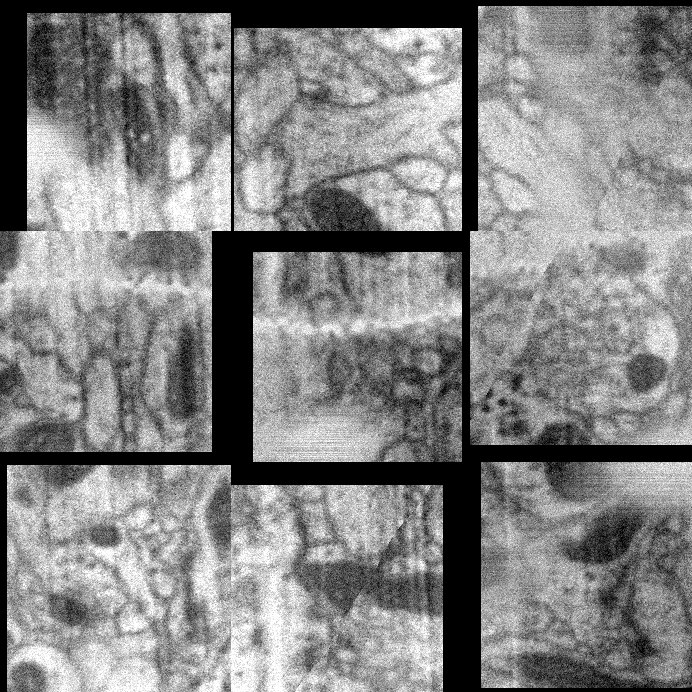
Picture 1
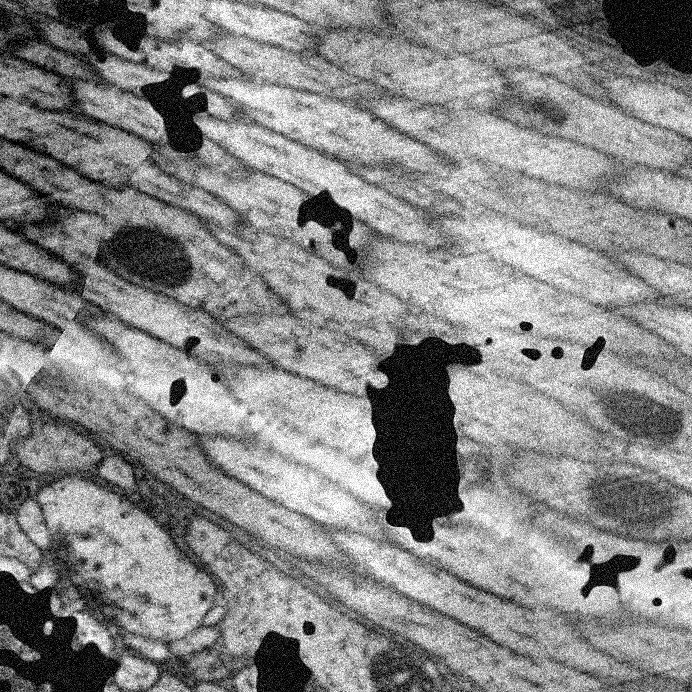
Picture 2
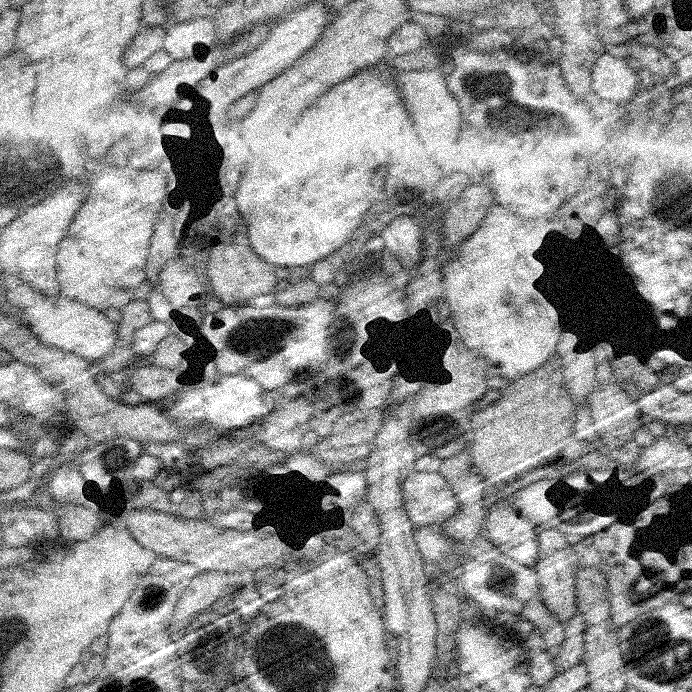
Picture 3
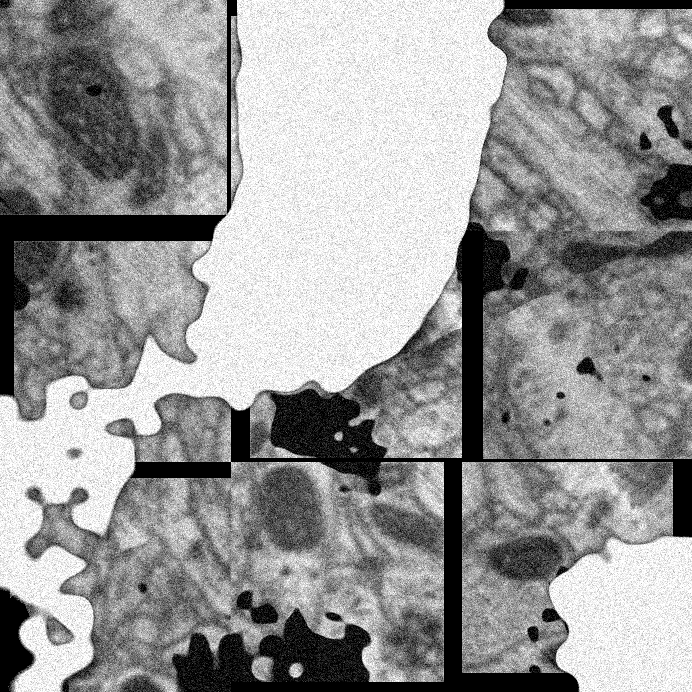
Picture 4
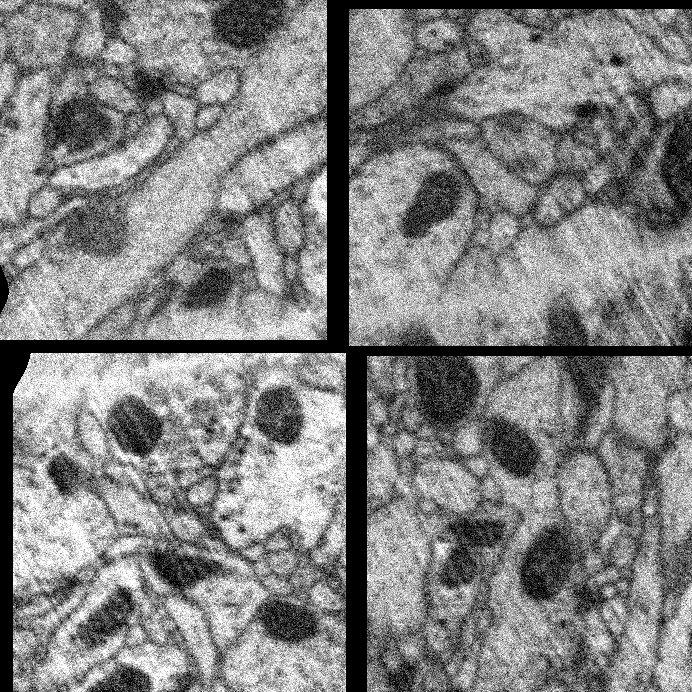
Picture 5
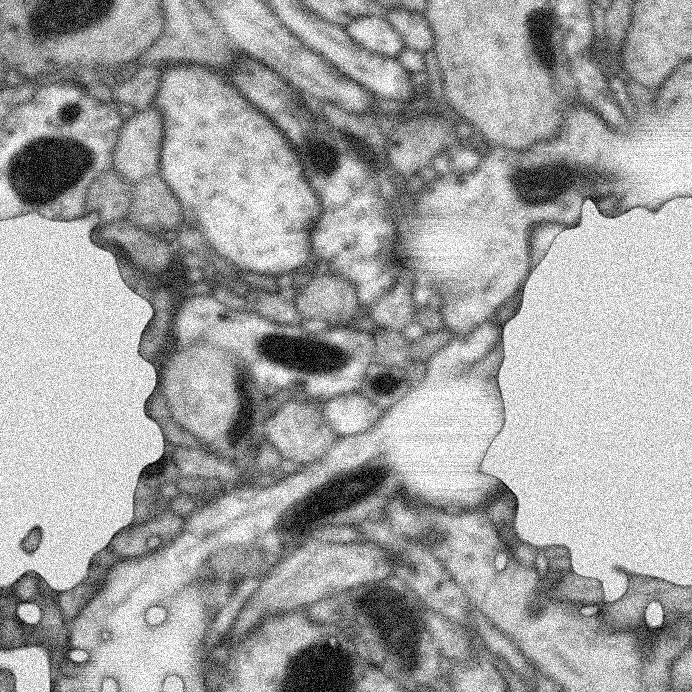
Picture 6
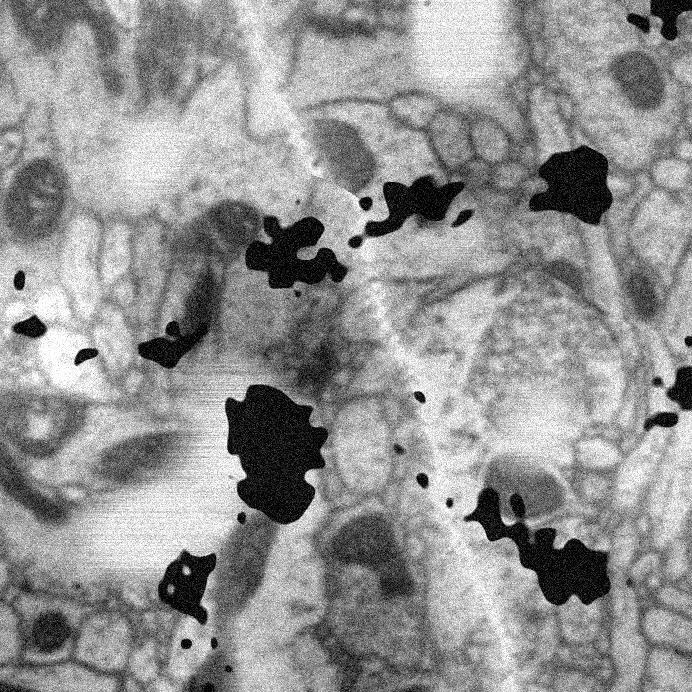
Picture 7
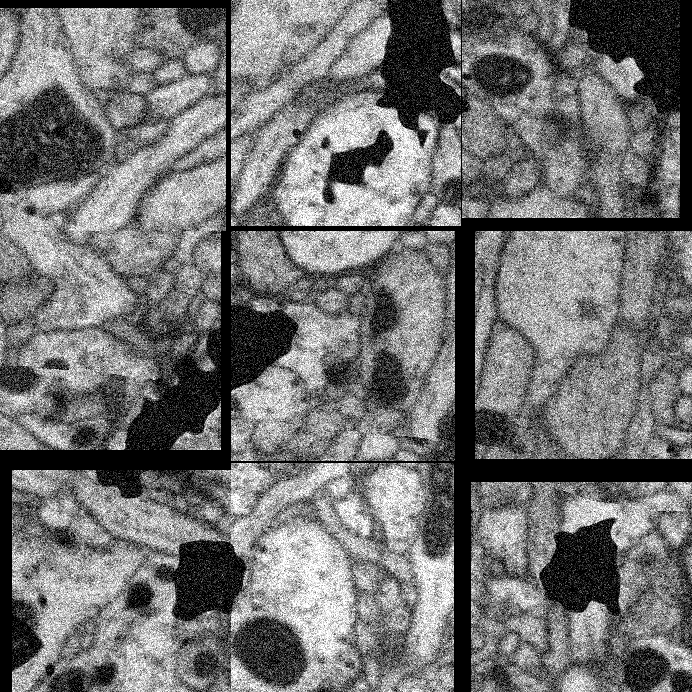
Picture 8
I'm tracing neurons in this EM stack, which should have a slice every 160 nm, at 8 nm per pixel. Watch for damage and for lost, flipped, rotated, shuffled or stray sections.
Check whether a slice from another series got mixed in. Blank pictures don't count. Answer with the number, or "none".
2

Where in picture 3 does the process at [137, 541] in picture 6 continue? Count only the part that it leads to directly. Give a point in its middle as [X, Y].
[428, 502]

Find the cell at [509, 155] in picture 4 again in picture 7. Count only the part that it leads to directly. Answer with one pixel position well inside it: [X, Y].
[491, 143]

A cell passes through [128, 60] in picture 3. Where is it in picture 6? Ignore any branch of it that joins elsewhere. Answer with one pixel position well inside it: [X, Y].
[417, 34]

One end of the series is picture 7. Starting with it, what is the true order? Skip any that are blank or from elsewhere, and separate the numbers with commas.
7, 1, 4, 5, 8, 3, 6

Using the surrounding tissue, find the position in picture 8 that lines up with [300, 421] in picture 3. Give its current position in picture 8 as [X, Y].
[334, 422]

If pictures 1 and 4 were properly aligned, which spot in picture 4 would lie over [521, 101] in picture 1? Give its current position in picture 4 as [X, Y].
[528, 76]

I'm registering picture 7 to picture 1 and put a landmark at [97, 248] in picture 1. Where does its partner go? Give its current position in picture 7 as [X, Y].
[142, 228]

